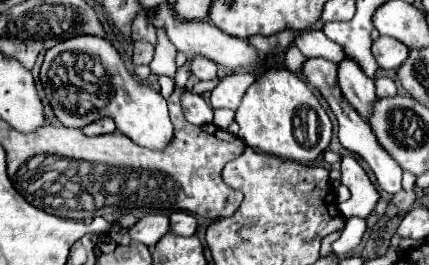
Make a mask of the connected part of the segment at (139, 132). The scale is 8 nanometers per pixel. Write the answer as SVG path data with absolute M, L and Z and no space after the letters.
M80 36L70 38L54 48L50 48L42 62L42 86L48 98L48 104L54 110L58 122L66 128L84 128L98 118L112 118L116 122L116 130L126 134L132 142L146 146L146 148L164 148L172 140L172 124L168 118L166 98L156 92L150 84L140 82L134 74L130 74L120 58L118 50L104 38L96 36Z

